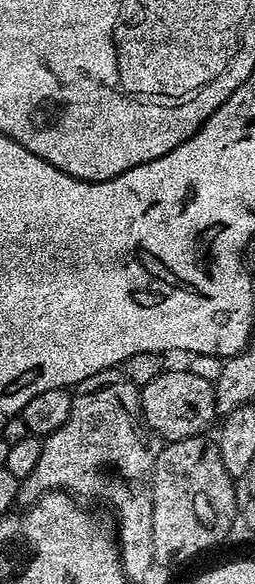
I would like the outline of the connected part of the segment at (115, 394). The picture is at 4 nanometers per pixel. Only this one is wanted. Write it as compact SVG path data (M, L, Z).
M123 370L99 371L76 384L72 391L70 417L66 417L66 425L54 433L43 436L42 457L38 457L38 465L34 465L34 473L20 480L18 500L27 505L37 503L47 491L67 491L73 496L89 495L92 499L101 499L116 510L120 518L118 531L121 536L132 539L141 535L144 541L151 540L152 518L152 470L162 446L156 432L151 431L144 421L140 404L140 388L135 387Z

